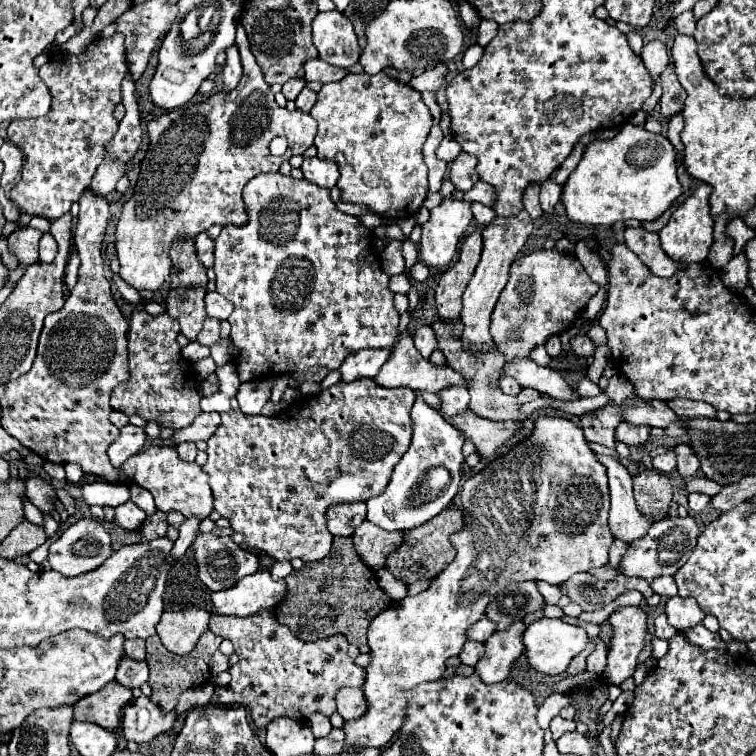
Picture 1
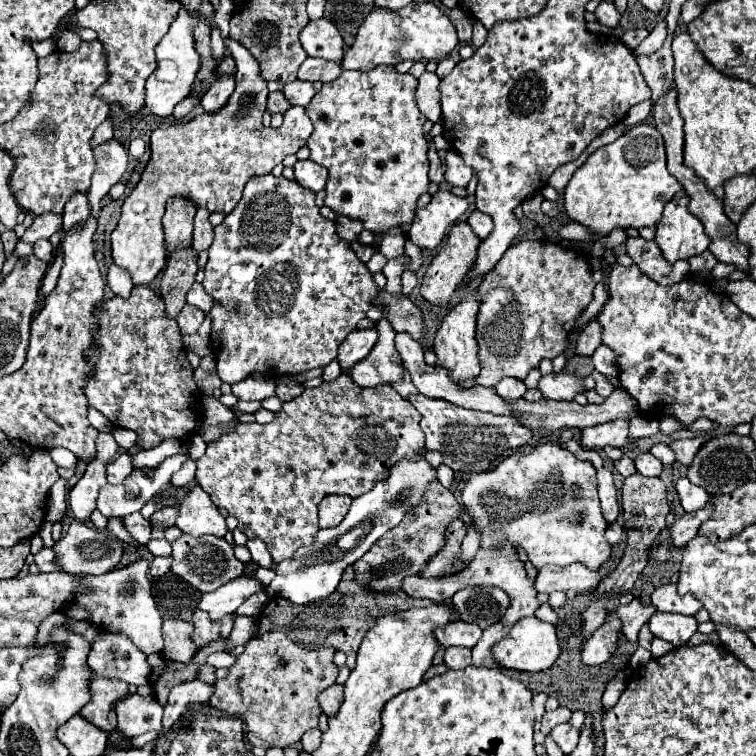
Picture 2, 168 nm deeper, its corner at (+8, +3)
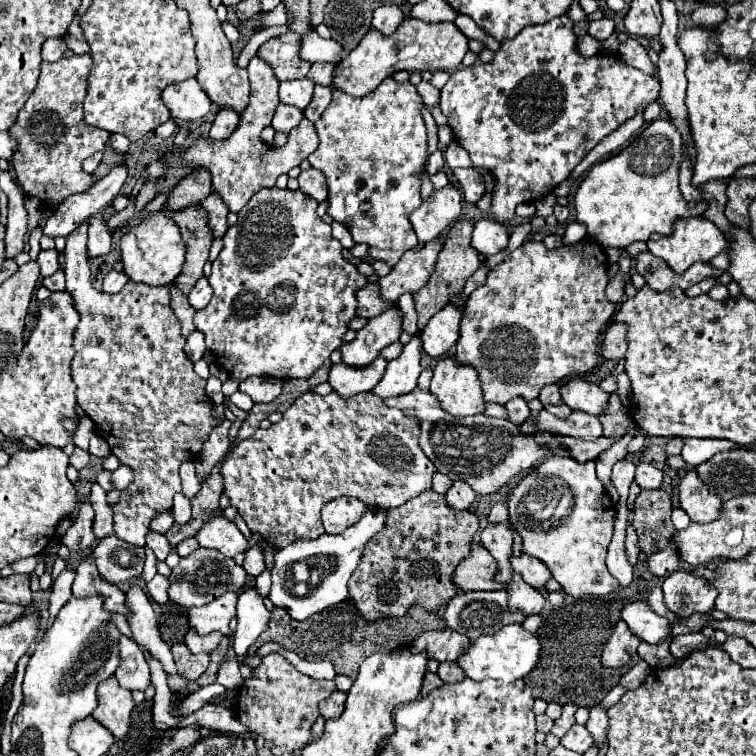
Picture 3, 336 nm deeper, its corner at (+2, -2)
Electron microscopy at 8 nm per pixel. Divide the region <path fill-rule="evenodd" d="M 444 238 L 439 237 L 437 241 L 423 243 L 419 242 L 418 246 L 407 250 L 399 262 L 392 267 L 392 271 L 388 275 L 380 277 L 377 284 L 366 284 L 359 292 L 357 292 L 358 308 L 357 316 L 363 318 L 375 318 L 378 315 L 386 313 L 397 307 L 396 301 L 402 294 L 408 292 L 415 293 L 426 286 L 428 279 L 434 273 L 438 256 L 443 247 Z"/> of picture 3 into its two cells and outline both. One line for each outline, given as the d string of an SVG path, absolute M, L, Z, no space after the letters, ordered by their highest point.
M439 237L433 242L419 242L418 246L407 250L392 271L377 282L381 296L396 302L402 294L415 293L426 286L436 268L443 241L444 238Z
M366 284L359 292L357 292L358 308L357 316L363 318L375 318L378 315L386 313L397 307L395 301L389 301L381 296L380 286L378 284Z

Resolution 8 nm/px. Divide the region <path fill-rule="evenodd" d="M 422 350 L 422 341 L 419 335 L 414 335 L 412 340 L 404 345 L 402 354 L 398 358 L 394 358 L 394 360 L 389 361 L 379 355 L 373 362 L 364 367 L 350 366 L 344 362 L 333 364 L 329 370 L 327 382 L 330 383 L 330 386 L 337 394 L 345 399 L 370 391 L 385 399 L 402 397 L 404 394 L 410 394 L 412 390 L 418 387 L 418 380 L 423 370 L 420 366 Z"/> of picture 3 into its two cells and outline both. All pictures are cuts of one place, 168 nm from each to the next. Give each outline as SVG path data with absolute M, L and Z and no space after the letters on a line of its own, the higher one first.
M419 335L404 345L402 354L388 361L384 377L374 386L373 392L381 398L397 398L410 394L418 387L418 380L423 368L420 366L422 341Z
M379 355L364 367L350 366L344 362L333 364L327 382L345 399L362 392L370 392L384 377L388 361Z

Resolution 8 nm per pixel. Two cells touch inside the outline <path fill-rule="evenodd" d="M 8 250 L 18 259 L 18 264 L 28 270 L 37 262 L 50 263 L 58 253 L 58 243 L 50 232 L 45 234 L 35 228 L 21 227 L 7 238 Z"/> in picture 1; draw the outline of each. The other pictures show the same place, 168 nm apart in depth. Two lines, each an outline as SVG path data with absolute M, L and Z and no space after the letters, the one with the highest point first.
M21 227L7 238L8 250L18 259L18 264L28 270L39 262L39 240L43 235L41 230Z
M46 232L39 240L39 262L50 263L58 253L58 243L50 232Z

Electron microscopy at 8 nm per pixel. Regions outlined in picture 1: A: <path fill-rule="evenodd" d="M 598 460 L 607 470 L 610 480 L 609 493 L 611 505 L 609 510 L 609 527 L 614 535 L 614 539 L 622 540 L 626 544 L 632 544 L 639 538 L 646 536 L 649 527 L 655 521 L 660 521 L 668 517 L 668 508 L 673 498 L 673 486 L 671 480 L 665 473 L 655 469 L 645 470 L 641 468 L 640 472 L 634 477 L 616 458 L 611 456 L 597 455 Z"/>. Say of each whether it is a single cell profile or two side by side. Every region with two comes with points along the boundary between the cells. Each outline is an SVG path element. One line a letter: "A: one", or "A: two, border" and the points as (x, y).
A: two, border (631, 476), (632, 494), (637, 507), (644, 514), (650, 515), (655, 520)

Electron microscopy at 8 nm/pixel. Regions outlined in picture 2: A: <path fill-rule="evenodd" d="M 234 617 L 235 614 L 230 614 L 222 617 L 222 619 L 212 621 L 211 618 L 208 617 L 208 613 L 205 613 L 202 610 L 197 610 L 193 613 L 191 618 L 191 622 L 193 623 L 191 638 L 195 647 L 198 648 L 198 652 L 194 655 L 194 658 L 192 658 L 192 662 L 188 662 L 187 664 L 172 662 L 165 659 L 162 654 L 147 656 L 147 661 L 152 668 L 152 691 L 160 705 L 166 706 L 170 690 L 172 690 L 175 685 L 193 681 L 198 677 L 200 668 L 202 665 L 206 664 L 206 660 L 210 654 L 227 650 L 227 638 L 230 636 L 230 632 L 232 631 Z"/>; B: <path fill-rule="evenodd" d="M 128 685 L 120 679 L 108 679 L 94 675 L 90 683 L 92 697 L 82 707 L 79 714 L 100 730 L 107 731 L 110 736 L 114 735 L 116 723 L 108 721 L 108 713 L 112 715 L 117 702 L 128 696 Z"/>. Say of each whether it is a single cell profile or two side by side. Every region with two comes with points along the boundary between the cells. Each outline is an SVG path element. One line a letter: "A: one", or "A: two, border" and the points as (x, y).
A: two, border (226, 639), (218, 638), (198, 650)
B: one

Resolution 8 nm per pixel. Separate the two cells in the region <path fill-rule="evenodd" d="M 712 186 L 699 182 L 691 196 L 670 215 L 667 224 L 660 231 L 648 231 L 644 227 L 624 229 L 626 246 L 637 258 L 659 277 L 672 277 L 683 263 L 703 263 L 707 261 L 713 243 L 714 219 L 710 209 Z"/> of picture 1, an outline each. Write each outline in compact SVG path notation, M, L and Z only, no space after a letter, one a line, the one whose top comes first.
M699 182L691 196L670 215L667 224L659 231L661 248L679 264L703 263L707 261L710 247L713 243L714 219L710 209L710 194L712 186Z
M644 227L624 229L626 246L637 258L659 277L672 277L682 264L672 260L661 248L659 231L648 231Z

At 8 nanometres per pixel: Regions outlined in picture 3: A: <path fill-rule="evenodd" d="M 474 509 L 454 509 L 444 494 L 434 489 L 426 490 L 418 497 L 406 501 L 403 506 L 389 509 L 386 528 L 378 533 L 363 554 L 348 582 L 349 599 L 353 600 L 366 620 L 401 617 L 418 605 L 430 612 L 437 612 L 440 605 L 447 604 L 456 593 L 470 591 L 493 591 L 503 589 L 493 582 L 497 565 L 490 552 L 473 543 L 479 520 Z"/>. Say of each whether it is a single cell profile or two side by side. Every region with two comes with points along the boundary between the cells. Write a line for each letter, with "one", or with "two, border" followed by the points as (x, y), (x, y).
A: two, border (472, 543), (469, 545), (468, 553), (454, 567), (451, 573), (451, 582), (459, 592)

